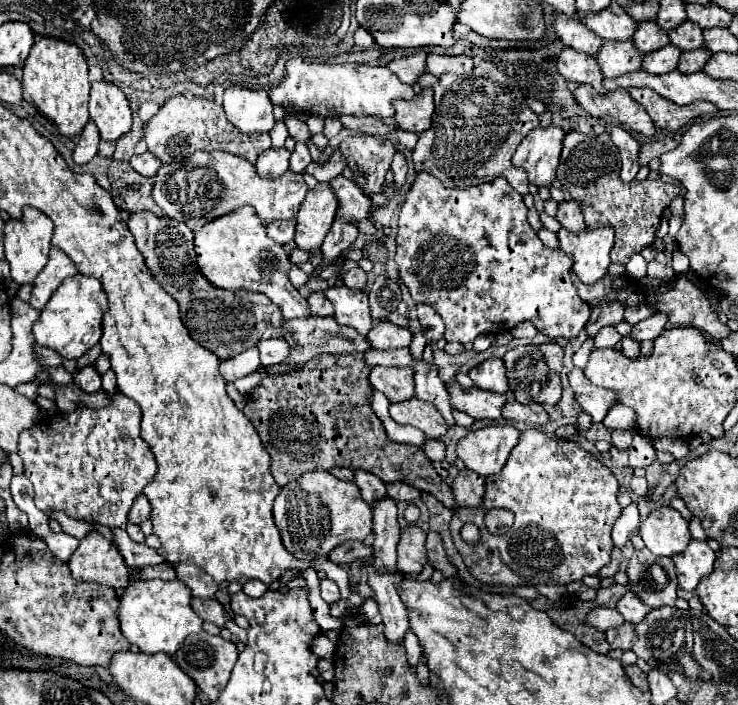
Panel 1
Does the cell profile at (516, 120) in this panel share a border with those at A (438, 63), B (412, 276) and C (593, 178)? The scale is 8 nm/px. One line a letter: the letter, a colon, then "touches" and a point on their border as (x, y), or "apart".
A: touches (462, 74)
B: touches (470, 185)
C: apart

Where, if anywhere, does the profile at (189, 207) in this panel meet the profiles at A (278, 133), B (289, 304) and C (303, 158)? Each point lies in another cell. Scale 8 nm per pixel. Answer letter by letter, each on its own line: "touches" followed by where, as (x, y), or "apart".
A: apart
B: touches (233, 211)
C: touches (294, 171)

